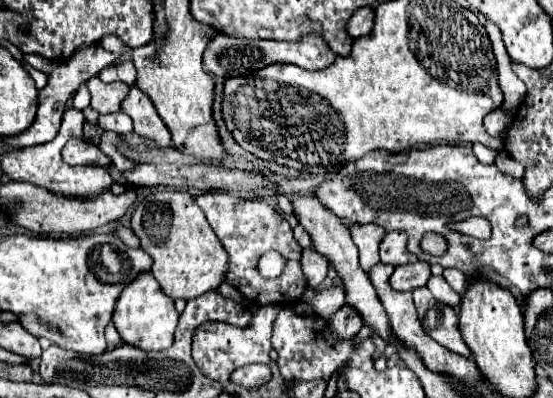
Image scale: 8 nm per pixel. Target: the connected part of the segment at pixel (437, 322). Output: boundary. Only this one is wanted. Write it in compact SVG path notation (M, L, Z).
M420 287L412 291L414 303L418 309L418 319L422 323L422 329L442 347L460 353L464 357L470 357L468 345L462 341L462 335L458 331L458 315L456 309L440 303L432 297L428 287Z

